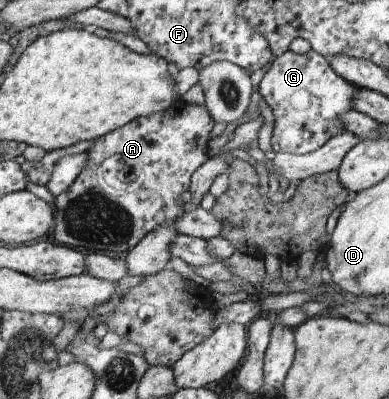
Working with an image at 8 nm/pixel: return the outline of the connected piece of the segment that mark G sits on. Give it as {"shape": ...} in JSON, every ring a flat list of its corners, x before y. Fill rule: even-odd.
{"shape":[[314,49,299,55,291,50,277,57,261,80,260,91,274,116,270,144,275,153,305,155,342,134,344,114,352,110,358,88,342,78,324,55]]}

